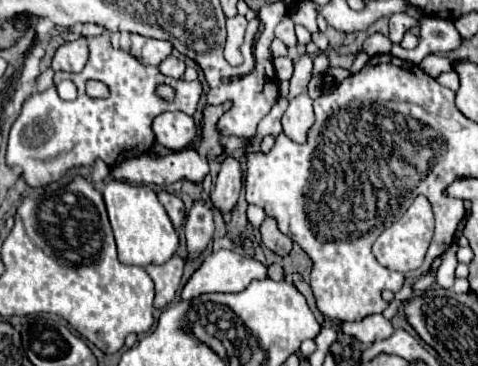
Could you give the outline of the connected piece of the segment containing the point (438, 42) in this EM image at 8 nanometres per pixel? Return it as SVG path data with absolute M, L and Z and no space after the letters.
M426 16L420 20L420 42L418 42L418 46L414 50L404 50L398 44L394 44L392 54L396 58L420 64L422 58L428 54L436 54L440 50L454 50L458 46L460 46L460 34L452 24L446 24L442 28L440 18Z

